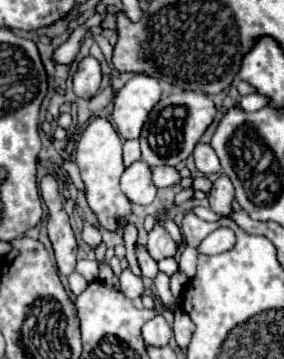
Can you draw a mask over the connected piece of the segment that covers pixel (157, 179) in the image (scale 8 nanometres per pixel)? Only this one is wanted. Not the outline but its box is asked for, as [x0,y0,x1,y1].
[152,167,180,189]

